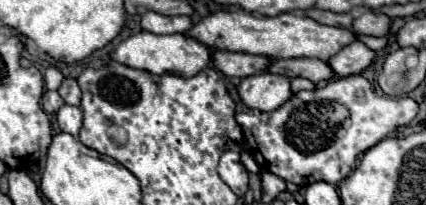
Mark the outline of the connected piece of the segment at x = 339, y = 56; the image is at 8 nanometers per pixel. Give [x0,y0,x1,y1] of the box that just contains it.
[327,40,375,78]

